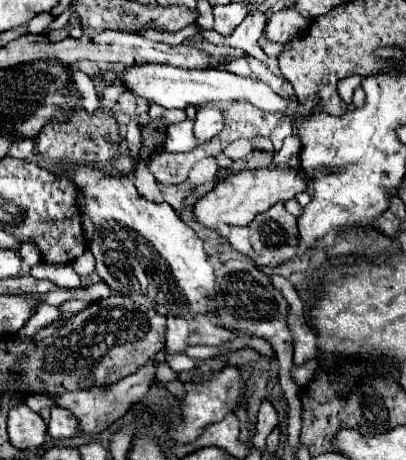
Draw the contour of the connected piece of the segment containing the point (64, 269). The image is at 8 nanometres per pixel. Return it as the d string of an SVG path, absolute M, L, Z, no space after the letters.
M39 262L31 268L31 276L33 278L43 278L43 280L49 280L57 286L67 286L67 288L79 288L83 286L81 284L81 278L75 274L75 270L71 268L71 264L45 264L45 262Z

